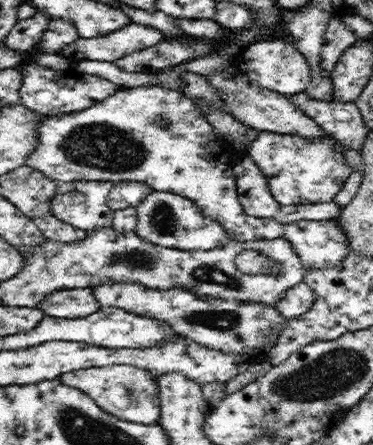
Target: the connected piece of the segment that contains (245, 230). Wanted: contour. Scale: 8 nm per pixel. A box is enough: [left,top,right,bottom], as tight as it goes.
[27,86,350,279]

